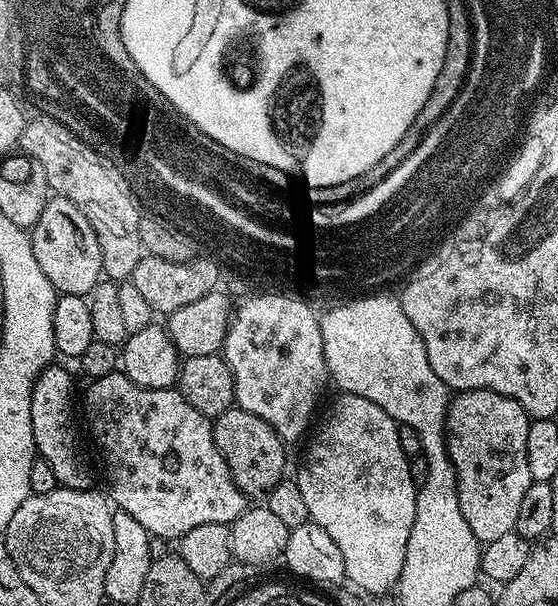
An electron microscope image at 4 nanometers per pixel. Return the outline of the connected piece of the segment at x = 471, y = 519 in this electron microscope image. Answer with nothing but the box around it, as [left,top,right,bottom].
[447,390,532,543]

